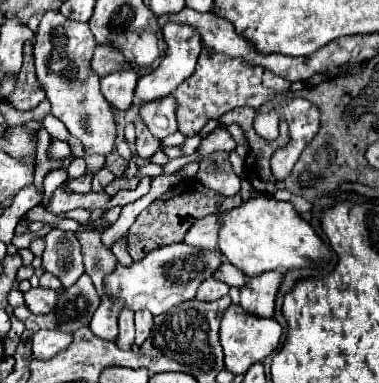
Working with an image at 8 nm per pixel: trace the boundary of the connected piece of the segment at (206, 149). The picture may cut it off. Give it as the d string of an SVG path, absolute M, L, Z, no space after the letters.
M220 125L216 127L208 137L202 139L202 147L198 149L202 155L208 155L210 151L234 151L236 149L236 143L234 139L228 135L228 131Z

